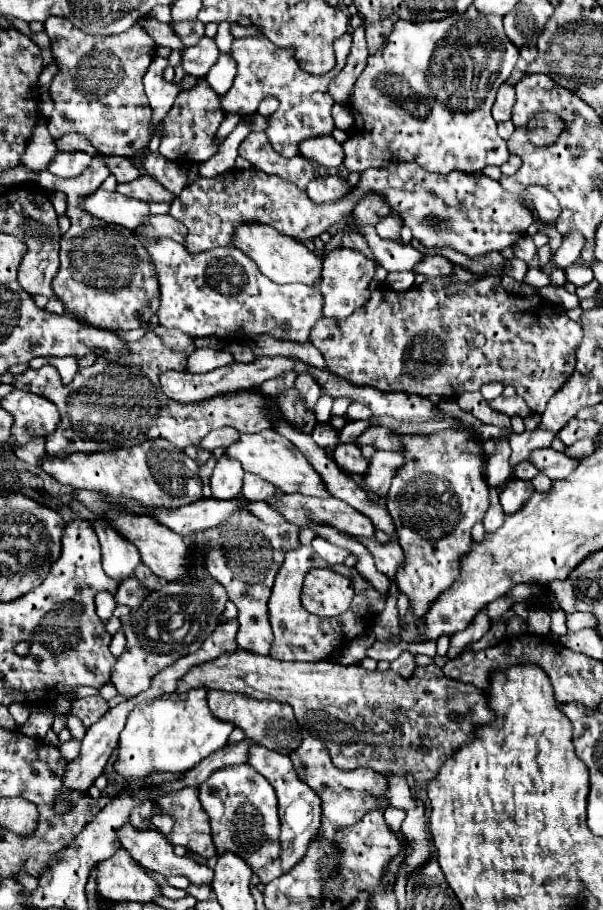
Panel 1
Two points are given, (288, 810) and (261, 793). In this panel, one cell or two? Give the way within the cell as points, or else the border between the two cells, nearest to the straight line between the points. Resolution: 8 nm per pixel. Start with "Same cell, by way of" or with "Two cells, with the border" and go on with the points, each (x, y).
Two cells, with the border (246, 763), (251, 765), (252, 769), (257, 770), (259, 774), (262, 774), (276, 792), (281, 823), (279, 838), (281, 851), (279, 858), (273, 863)

